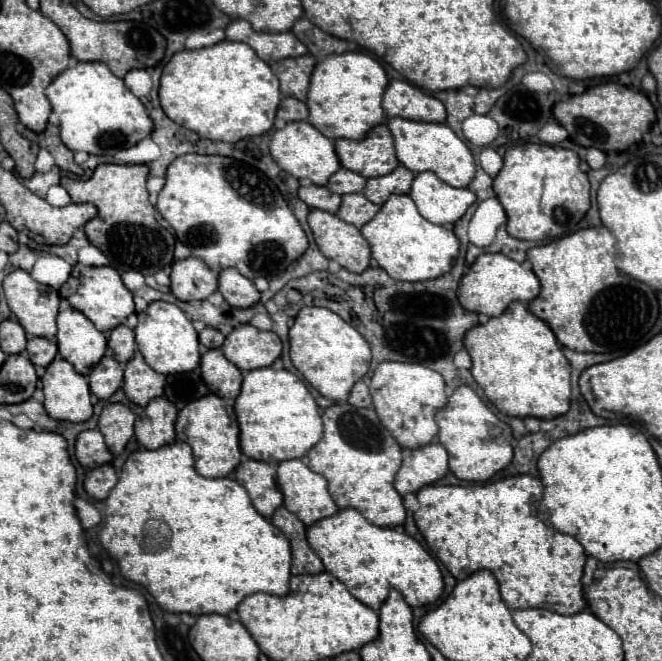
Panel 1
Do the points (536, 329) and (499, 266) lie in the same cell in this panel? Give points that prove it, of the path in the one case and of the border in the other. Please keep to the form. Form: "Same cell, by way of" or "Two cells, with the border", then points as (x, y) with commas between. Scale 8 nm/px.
Two cells, with the border (489, 317), (500, 316), (500, 314), (503, 314), (504, 310), (506, 310), (506, 308), (512, 302), (520, 301), (527, 304)

